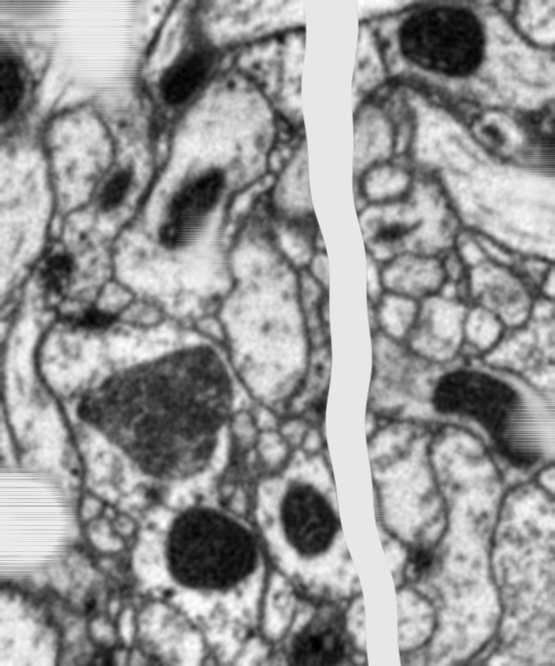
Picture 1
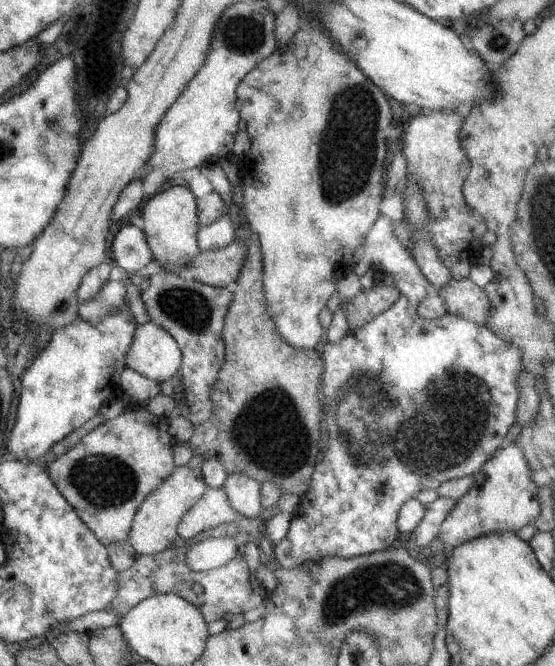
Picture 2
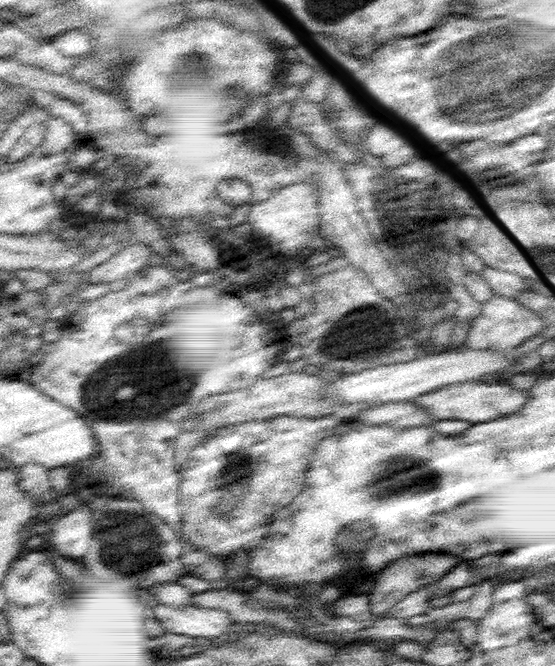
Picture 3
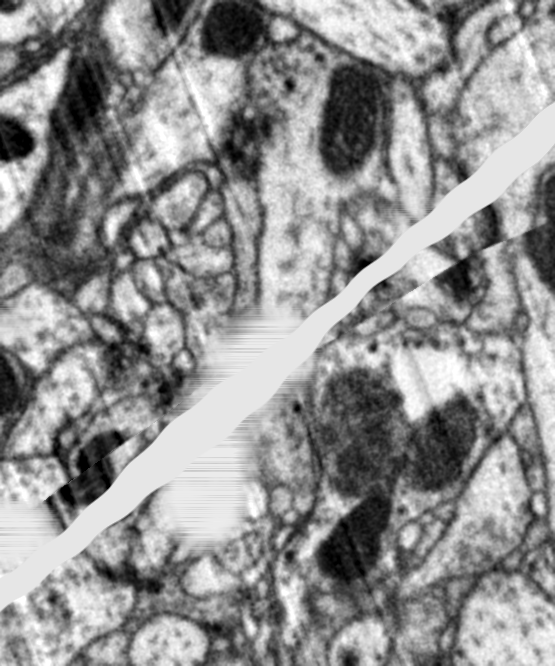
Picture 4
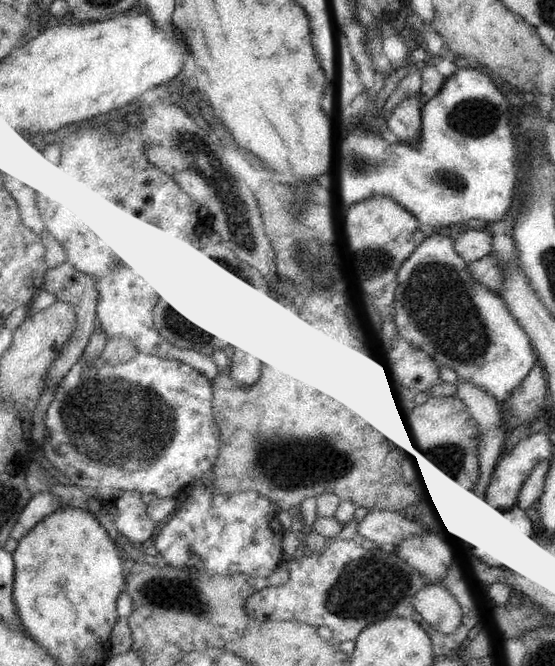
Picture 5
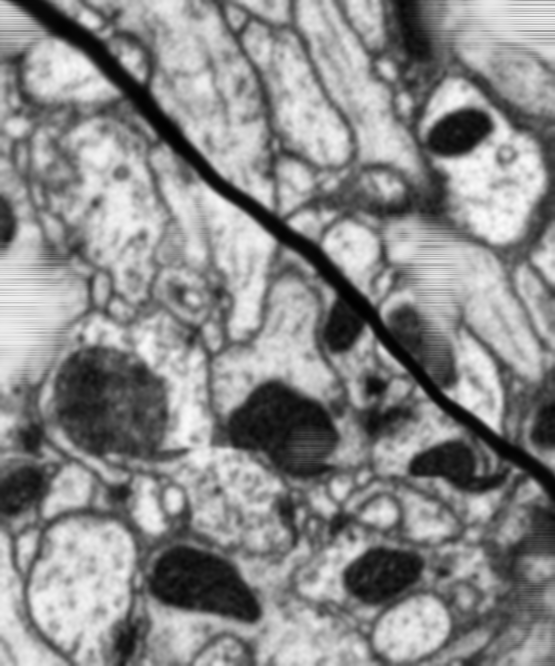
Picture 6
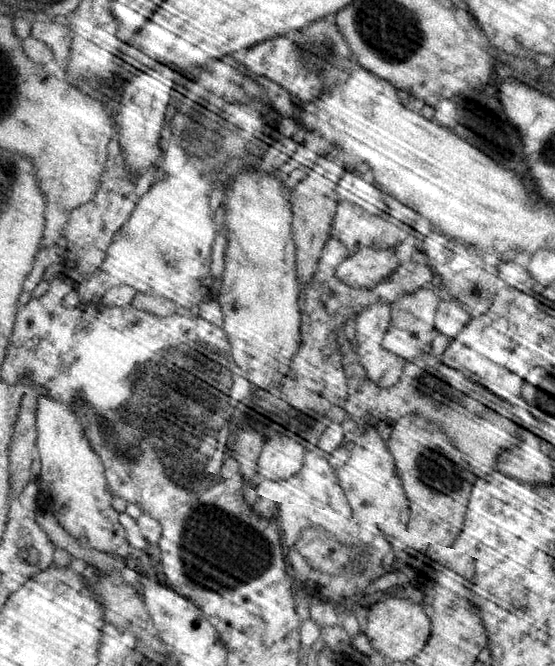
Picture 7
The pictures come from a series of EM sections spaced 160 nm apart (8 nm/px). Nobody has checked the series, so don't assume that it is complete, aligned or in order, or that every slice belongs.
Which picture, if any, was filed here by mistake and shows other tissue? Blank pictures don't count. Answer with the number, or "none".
3

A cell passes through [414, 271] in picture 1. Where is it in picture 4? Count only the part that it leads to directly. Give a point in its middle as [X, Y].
[201, 261]

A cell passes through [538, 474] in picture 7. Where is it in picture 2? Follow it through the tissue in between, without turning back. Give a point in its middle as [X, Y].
[75, 373]

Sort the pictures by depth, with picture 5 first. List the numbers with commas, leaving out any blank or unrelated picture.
5, 6, 2, 4, 7, 1

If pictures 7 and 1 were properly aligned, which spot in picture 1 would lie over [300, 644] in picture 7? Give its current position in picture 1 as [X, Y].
[280, 641]

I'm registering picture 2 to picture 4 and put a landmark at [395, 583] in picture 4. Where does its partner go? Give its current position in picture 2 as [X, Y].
[401, 569]

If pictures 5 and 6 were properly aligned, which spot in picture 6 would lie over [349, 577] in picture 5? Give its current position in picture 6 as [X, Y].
[363, 560]

